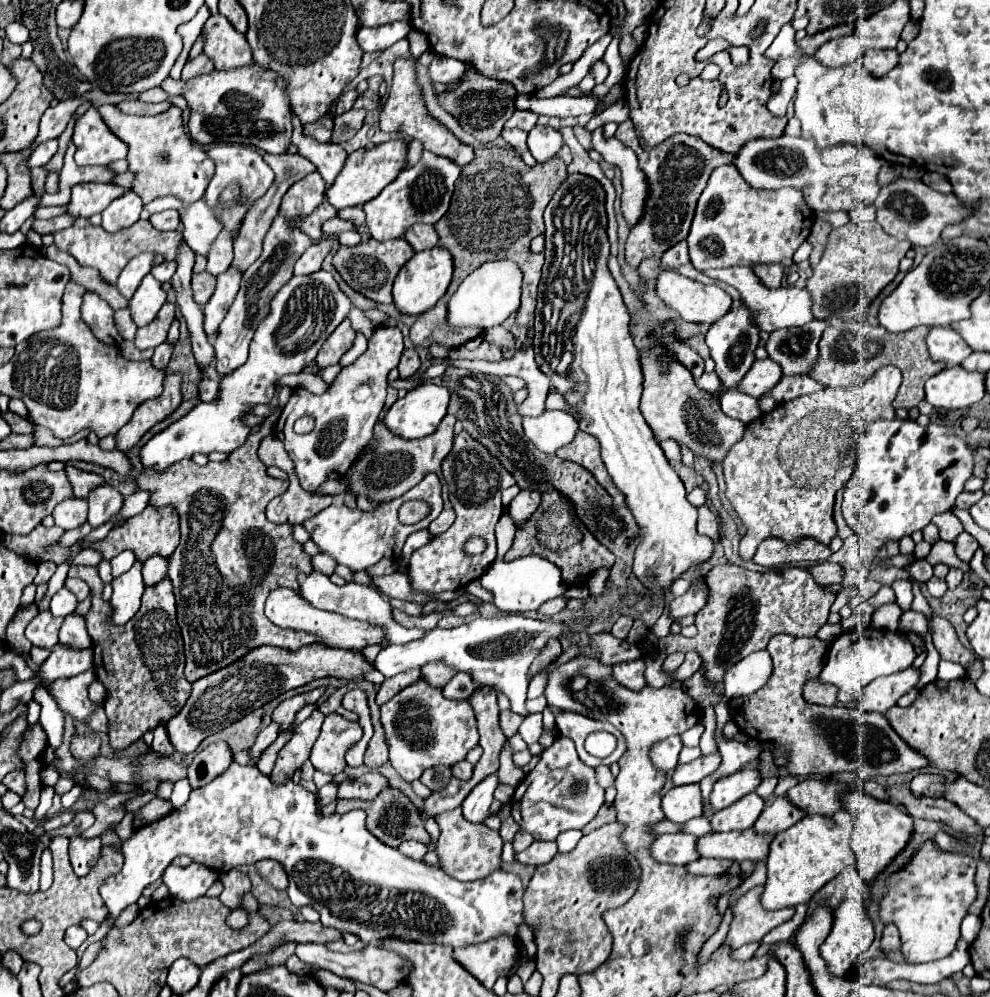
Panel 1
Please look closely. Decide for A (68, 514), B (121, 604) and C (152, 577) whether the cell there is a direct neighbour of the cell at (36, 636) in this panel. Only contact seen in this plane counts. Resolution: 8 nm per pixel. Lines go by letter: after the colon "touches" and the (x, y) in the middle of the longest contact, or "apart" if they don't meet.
A: apart
B: apart
C: apart

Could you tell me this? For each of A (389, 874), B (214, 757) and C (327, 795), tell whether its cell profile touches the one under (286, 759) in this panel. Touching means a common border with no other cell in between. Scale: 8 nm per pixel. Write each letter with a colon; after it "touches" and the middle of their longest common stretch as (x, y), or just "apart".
A: touches (280, 783)
B: apart
C: apart

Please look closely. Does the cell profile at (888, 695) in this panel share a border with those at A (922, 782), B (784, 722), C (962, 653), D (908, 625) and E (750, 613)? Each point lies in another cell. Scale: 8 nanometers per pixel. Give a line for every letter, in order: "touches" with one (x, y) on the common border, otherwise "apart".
A: apart
B: touches (869, 711)
C: apart
D: apart
E: apart

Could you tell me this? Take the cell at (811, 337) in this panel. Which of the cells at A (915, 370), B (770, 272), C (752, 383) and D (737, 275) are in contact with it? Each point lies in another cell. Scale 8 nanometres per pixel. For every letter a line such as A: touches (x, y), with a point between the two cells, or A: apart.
A: touches (818, 348)
B: apart
C: touches (777, 363)
D: touches (791, 327)

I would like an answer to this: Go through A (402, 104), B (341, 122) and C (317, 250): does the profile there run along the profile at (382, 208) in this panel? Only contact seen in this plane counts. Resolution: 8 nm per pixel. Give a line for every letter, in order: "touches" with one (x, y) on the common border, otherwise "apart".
A: touches (445, 157)
B: apart
C: apart

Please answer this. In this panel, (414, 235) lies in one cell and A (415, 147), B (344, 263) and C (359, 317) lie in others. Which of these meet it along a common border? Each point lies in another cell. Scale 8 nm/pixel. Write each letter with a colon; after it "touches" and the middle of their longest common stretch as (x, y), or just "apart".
A: apart
B: touches (408, 243)
C: apart

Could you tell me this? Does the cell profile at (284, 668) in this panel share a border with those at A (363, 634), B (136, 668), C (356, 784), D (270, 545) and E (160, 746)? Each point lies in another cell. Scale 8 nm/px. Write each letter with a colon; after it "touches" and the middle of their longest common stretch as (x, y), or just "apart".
A: touches (339, 647)
B: touches (183, 705)
C: apart
D: touches (253, 649)
E: touches (168, 738)

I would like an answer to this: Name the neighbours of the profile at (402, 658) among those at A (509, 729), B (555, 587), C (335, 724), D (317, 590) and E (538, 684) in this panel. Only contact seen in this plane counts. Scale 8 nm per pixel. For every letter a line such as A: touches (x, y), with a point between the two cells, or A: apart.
A: touches (517, 713)
B: touches (522, 614)
C: apart
D: touches (408, 641)
E: touches (528, 689)

